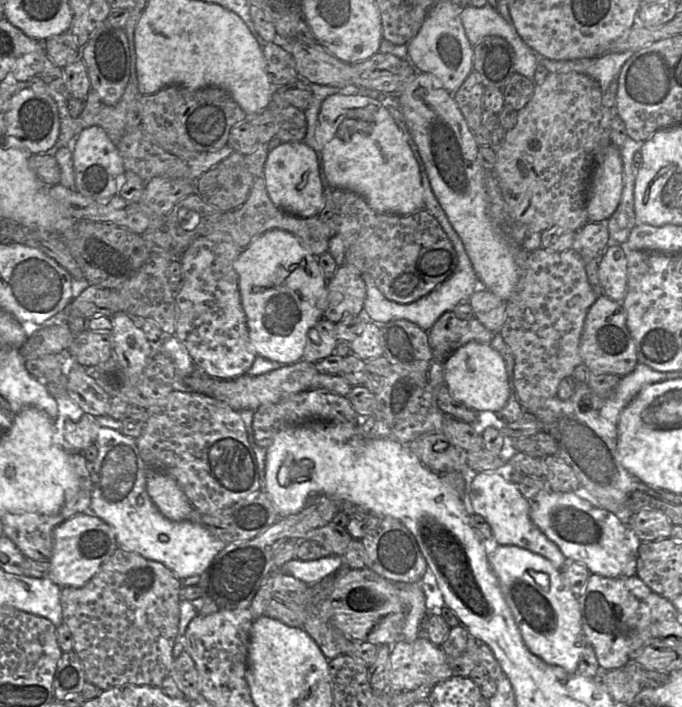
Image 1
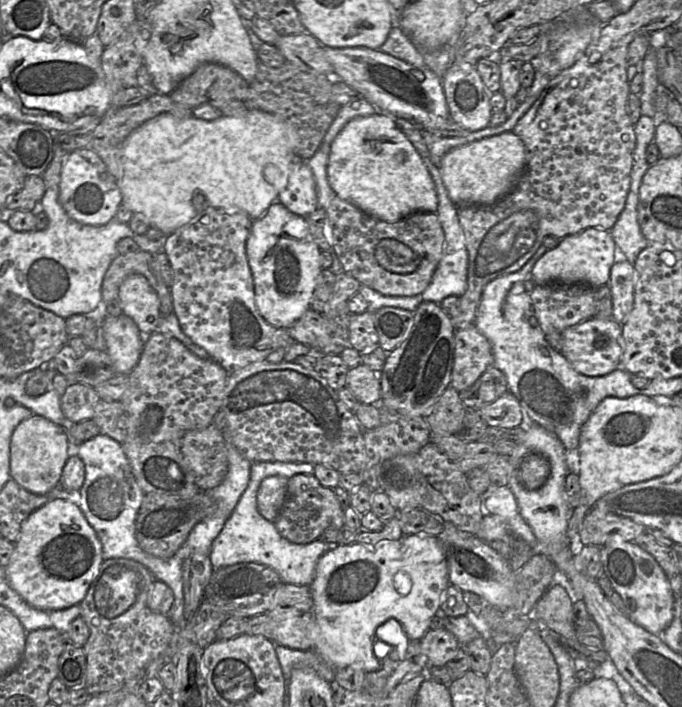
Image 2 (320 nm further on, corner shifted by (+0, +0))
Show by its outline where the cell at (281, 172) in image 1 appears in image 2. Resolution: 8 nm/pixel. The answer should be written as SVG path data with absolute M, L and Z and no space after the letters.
M297 160L291 164L286 187L279 192L277 201L301 217L317 211L316 183L305 160Z

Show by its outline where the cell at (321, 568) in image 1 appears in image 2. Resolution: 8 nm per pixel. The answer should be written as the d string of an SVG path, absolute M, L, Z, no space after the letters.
M291 462L252 463L248 487L212 544L210 561L214 570L239 563L254 562L271 567L285 584L309 586L313 582L318 560L338 547L336 543L325 543L319 540L309 544L292 543L281 536L273 522L266 520L260 514L257 504L258 490L264 479L270 476L290 479L299 474L314 476L314 465Z

